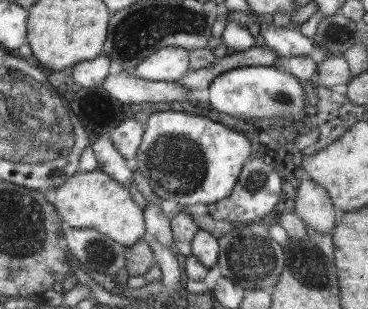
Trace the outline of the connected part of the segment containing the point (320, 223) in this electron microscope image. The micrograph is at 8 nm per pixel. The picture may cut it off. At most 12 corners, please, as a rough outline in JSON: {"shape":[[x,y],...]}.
{"shape":[[311,179],[297,188],[294,211],[327,232],[339,218],[327,192]]}

